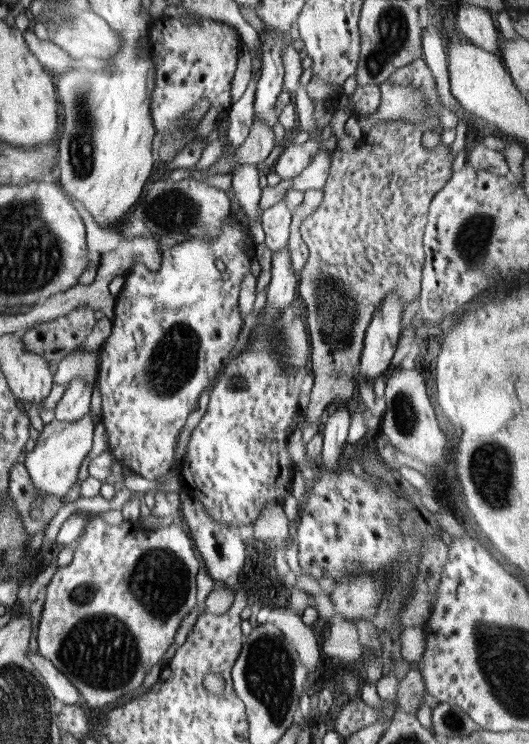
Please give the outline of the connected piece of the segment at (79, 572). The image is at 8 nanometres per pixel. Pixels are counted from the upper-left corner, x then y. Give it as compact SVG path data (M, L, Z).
M95 513L90 514L90 517L88 517L83 534L77 541L79 544L76 546L76 551L70 564L58 567L47 586L47 594L36 638L39 653L52 661L52 664L64 674L71 686L74 686L74 689L78 689L89 708L98 708L98 706L104 706L104 704L110 704L110 702L118 700L122 694L126 694L129 691L137 693L140 690L146 674L150 672L152 666L162 658L168 647L174 642L175 634L178 628L180 628L182 620L197 606L196 582L202 562L185 527L180 528L174 523L158 530L148 529L140 521L130 522L124 520L119 525L111 525L102 519L102 514Z

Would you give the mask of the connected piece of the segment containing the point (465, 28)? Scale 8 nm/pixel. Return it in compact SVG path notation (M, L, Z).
M462 4L455 22L460 35L472 44L491 53L499 49L497 25L487 9Z

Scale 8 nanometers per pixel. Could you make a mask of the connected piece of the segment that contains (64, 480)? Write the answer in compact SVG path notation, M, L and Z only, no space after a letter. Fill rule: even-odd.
M89 412L76 422L52 420L50 424L44 424L35 446L30 452L26 451L21 459L34 488L48 496L67 496L68 490L81 473L82 461L92 450L94 427Z

